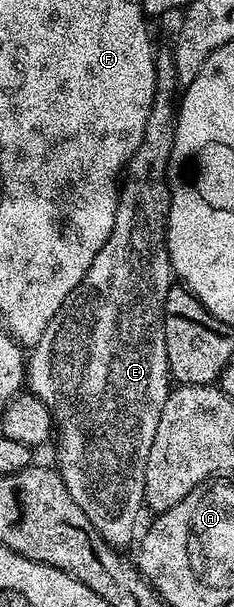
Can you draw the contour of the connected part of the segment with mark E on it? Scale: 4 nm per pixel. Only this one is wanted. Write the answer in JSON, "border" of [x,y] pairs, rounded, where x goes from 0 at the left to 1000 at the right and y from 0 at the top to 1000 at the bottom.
{"border":[[[671,145],[611,234],[594,234],[594,247],[551,262],[509,310],[474,392],[457,392],[440,412],[406,418],[406,432],[389,432],[338,471],[278,493],[252,517],[218,524],[218,537],[184,544],[184,557],[137,568],[115,593],[120,644],[162,652],[226,682],[235,731],[244,725],[235,769],[286,801],[286,814],[321,820],[338,840],[372,847],[372,860],[389,860],[491,906],[534,906],[568,890],[585,848],[620,830],[628,748],[645,748],[645,728],[662,728],[662,708],[731,644],[705,493],[748,461],[739,433],[722,430],[714,377],[722,262],[752,203],[748,152]]]}

